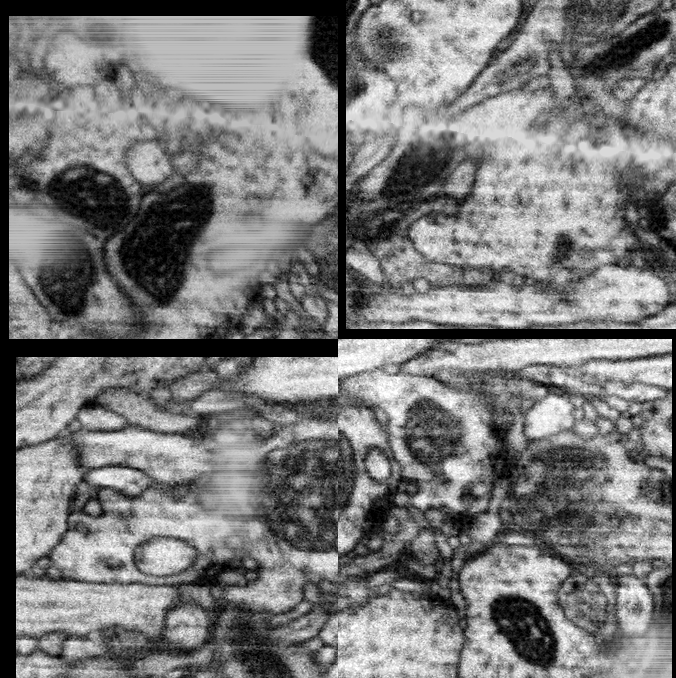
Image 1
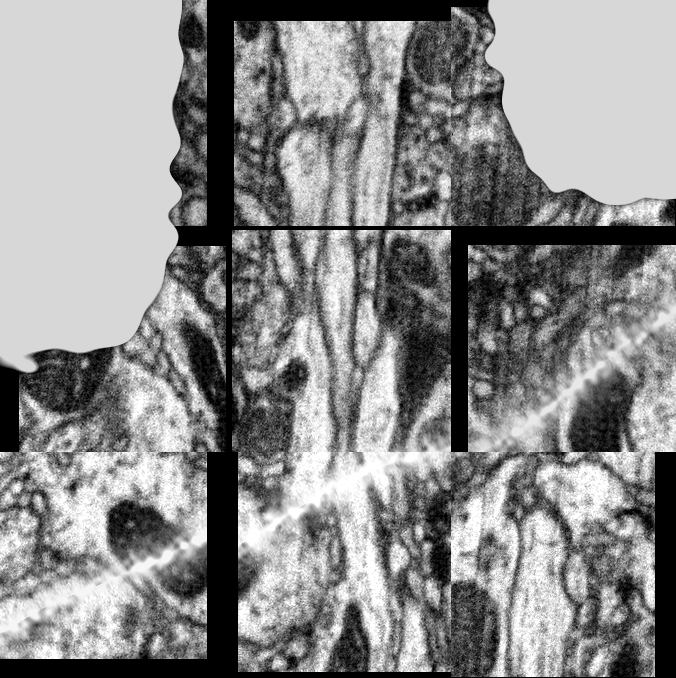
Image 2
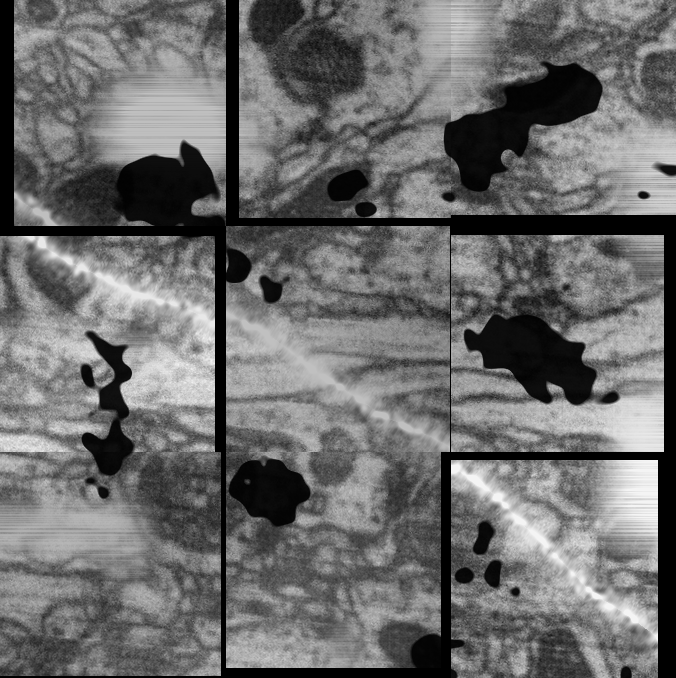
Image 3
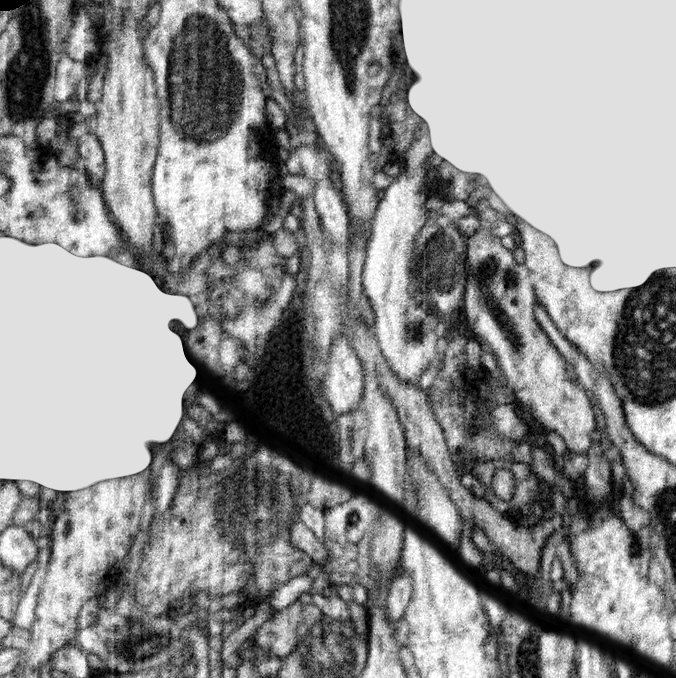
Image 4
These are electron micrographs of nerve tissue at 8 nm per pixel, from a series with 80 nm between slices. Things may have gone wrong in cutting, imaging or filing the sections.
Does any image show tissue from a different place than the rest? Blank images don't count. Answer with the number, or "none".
none

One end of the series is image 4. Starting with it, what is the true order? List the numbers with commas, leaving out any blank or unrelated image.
4, 2, 3, 1

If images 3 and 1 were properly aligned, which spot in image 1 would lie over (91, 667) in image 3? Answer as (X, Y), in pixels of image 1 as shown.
(217, 674)

